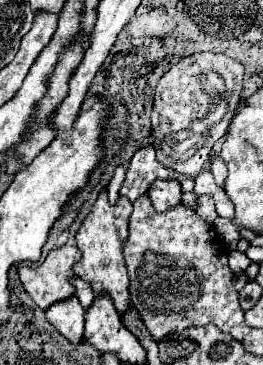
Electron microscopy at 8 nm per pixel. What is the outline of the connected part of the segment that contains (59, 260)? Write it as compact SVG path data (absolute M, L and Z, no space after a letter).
M67 242L59 248L53 248L47 262L43 262L39 268L19 266L19 280L35 304L45 310L53 302L73 296L75 286L69 282L73 276L71 266L79 262L79 258L81 250L75 244Z

